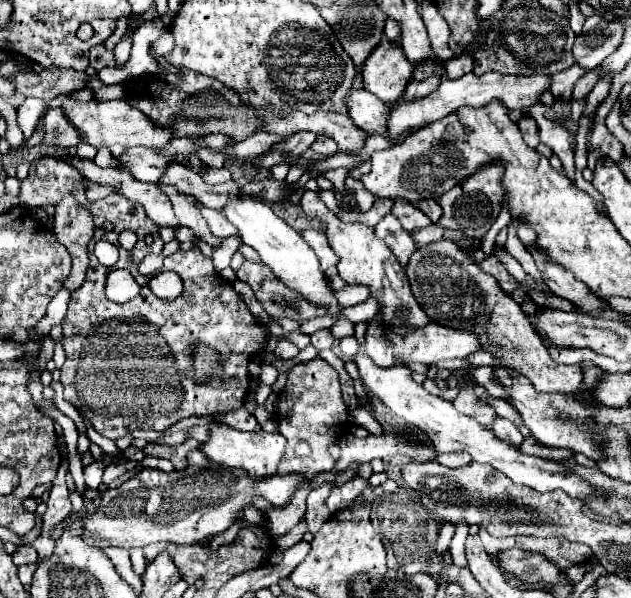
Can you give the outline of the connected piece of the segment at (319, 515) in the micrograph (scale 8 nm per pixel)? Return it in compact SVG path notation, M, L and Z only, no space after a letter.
M314 488L306 498L306 522L312 534L316 534L320 526L332 516L330 510L324 506L328 494L330 494L330 488Z

